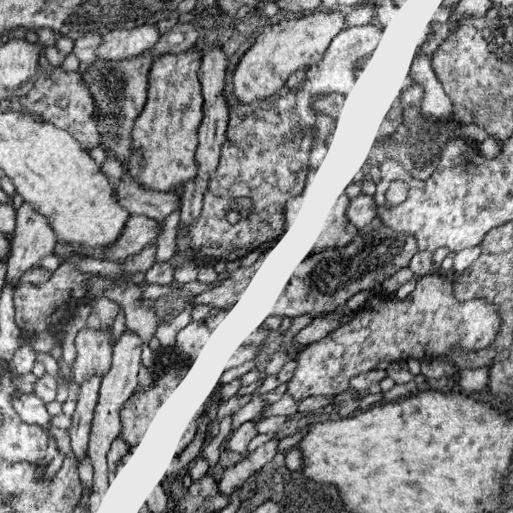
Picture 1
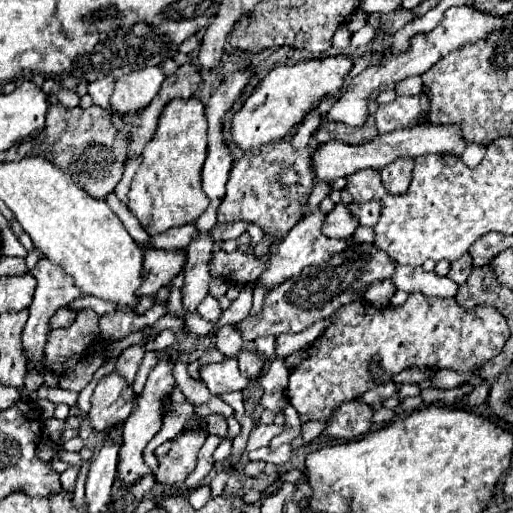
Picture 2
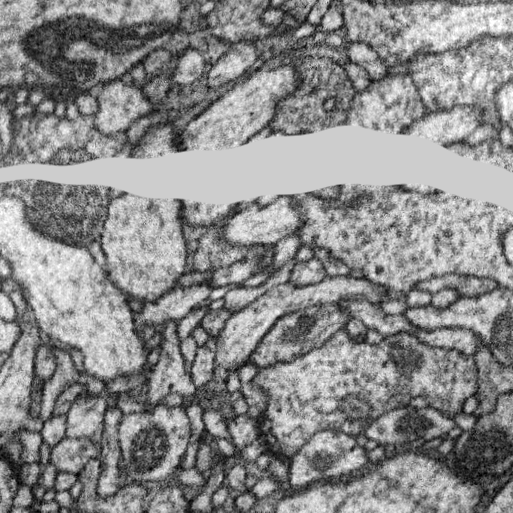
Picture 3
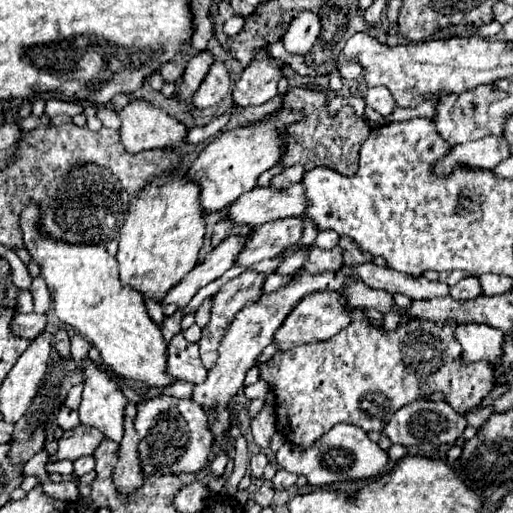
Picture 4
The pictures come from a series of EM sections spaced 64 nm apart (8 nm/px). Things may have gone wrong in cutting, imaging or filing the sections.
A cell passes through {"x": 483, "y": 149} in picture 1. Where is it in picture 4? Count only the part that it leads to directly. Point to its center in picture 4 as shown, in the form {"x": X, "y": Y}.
{"x": 511, "y": 168}

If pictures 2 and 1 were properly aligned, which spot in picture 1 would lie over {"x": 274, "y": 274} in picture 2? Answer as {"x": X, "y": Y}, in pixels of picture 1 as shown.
{"x": 264, "y": 244}

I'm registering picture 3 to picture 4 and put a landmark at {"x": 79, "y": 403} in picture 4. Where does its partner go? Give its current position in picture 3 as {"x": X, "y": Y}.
{"x": 64, "y": 416}

